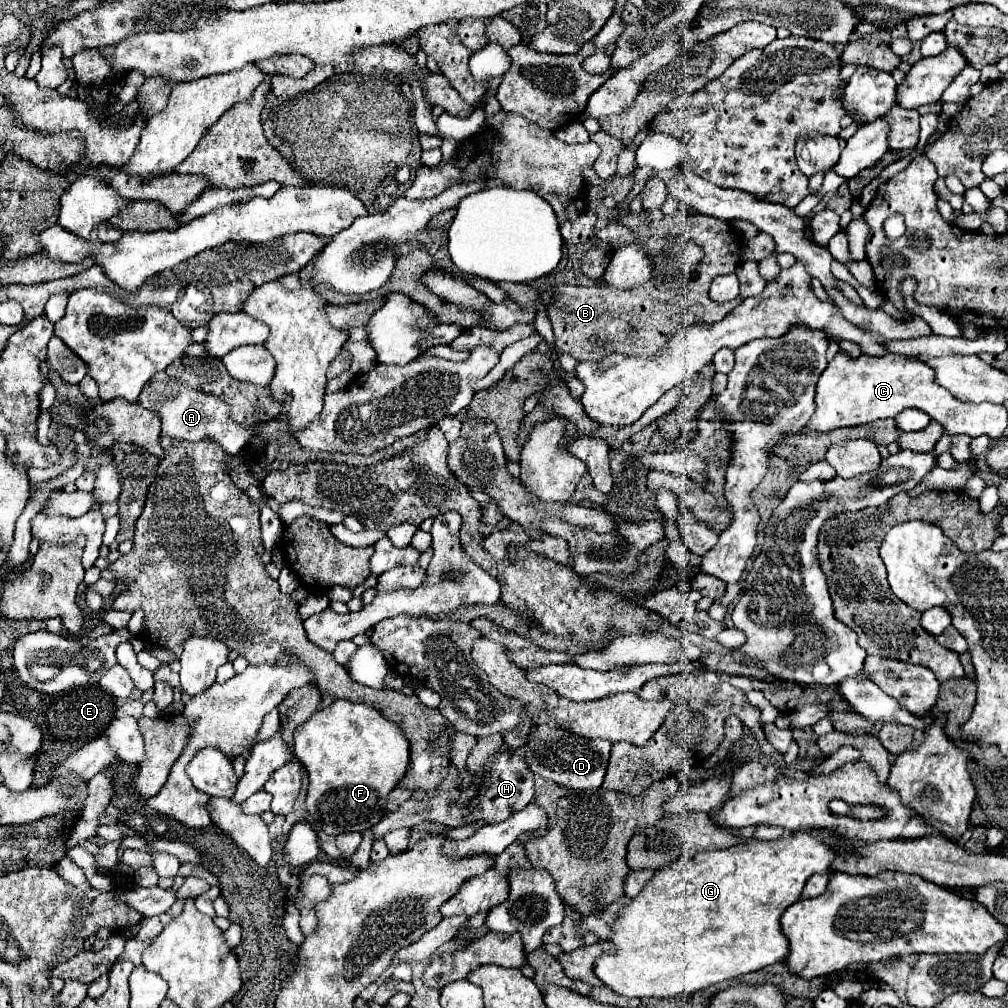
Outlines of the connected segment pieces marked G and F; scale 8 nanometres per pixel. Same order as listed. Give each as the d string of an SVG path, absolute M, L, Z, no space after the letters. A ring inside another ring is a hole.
M790 833L790 835L784 835L780 839L772 839L772 841L760 841L760 839L752 837L752 839L744 841L744 843L732 845L732 847L722 849L722 851L702 851L692 859L678 859L678 861L658 869L654 873L654 877L644 885L640 895L636 895L628 905L622 907L622 911L618 913L618 917L616 917L616 921L612 925L612 933L610 933L610 939L608 939L610 943L614 943L614 953L602 953L594 961L594 973L606 987L616 991L618 995L644 999L644 997L690 995L690 993L696 993L696 991L706 989L710 985L730 981L730 979L734 979L738 975L746 975L750 971L758 971L758 969L764 969L764 967L774 965L778 961L784 961L786 955L790 953L790 941L786 939L786 935L782 931L780 917L786 911L786 907L790 907L794 901L800 899L808 877L812 877L814 873L828 873L828 875L834 873L832 861L834 861L834 849L830 845L822 843L822 841L814 841L810 833Z
M338 699L330 707L316 711L306 723L294 729L294 757L304 765L310 779L306 809L312 815L314 823L326 835L338 835L346 831L362 833L382 819L388 793L400 783L400 777L406 773L408 741L404 739L398 725L378 715L378 711L374 711L372 707Z

